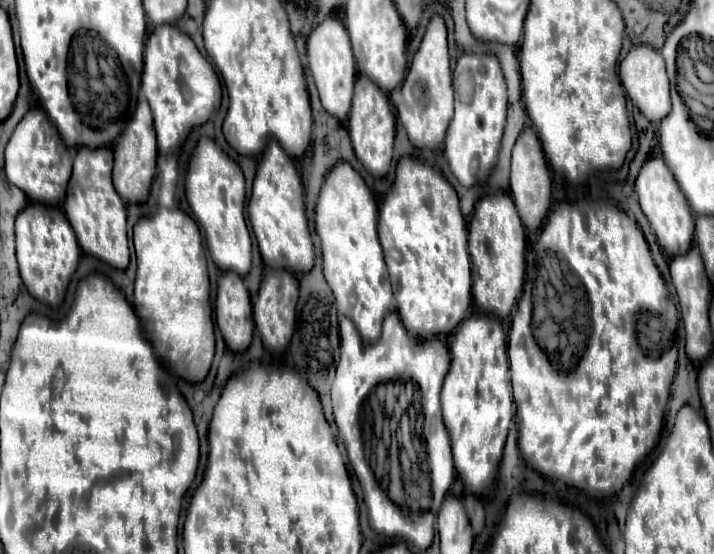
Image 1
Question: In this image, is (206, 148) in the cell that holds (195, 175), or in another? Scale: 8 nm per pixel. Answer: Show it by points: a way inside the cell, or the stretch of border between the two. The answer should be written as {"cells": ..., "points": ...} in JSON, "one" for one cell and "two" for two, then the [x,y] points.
{"cells":"one","points":[[201,165]]}

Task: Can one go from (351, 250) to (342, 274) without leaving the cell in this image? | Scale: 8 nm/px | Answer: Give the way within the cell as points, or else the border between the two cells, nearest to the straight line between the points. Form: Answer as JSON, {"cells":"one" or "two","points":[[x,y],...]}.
{"cells":"one","points":[[351,268]]}

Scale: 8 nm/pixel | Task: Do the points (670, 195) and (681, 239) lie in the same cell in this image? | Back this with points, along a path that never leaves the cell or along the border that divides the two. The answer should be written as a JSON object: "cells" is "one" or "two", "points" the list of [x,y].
{"cells":"one","points":[[685,228]]}

